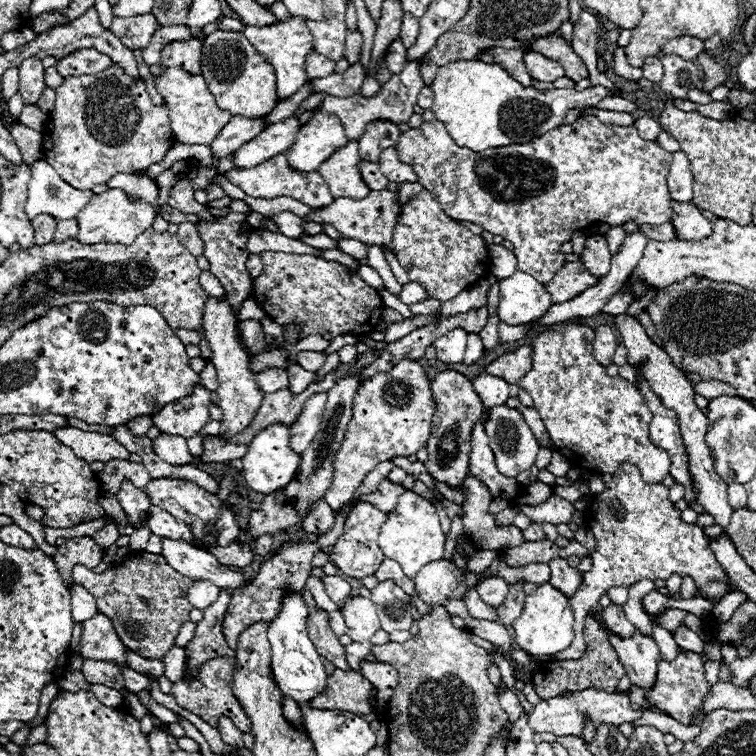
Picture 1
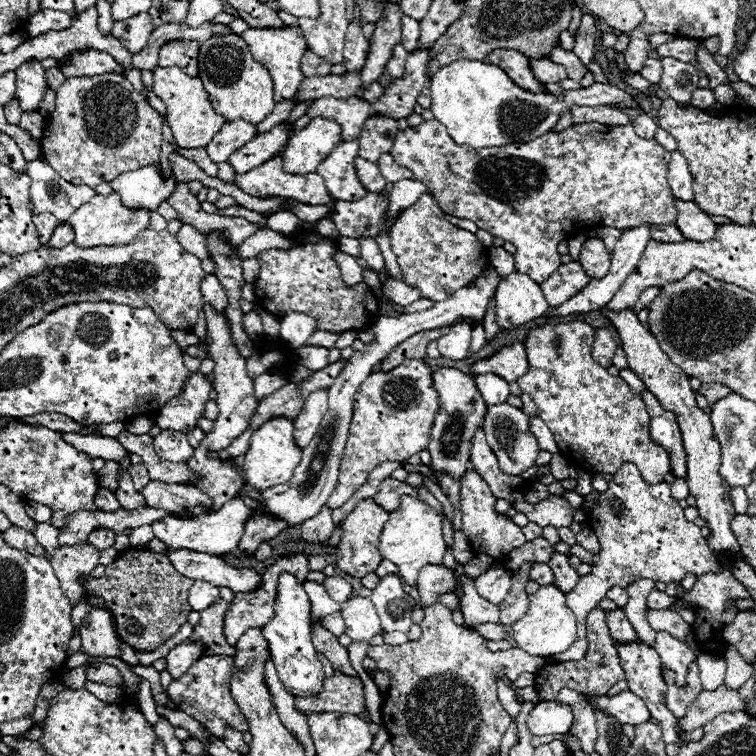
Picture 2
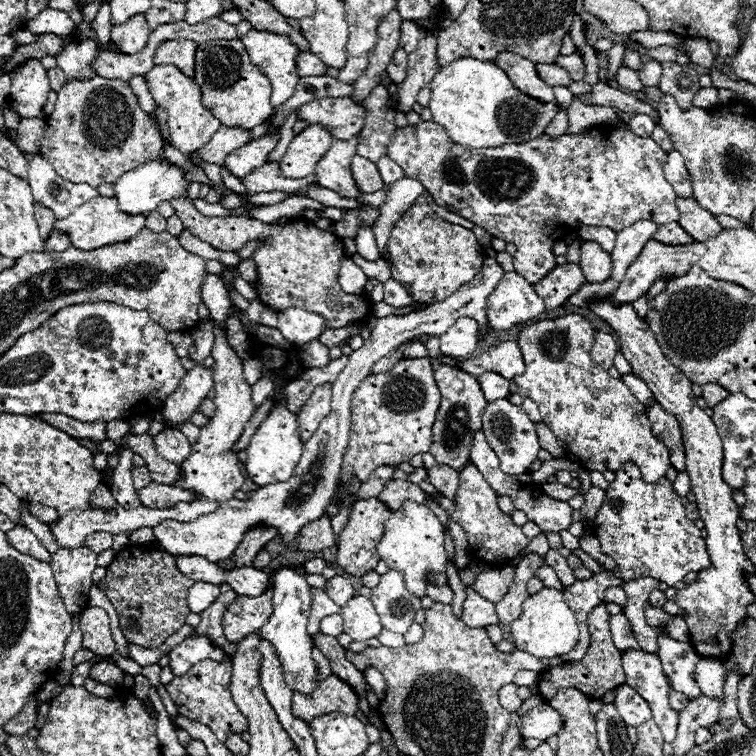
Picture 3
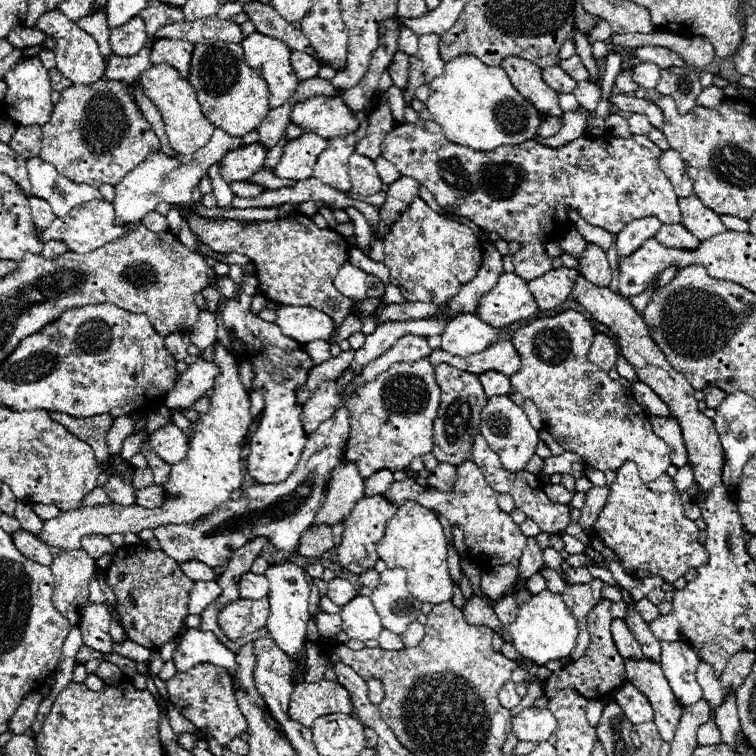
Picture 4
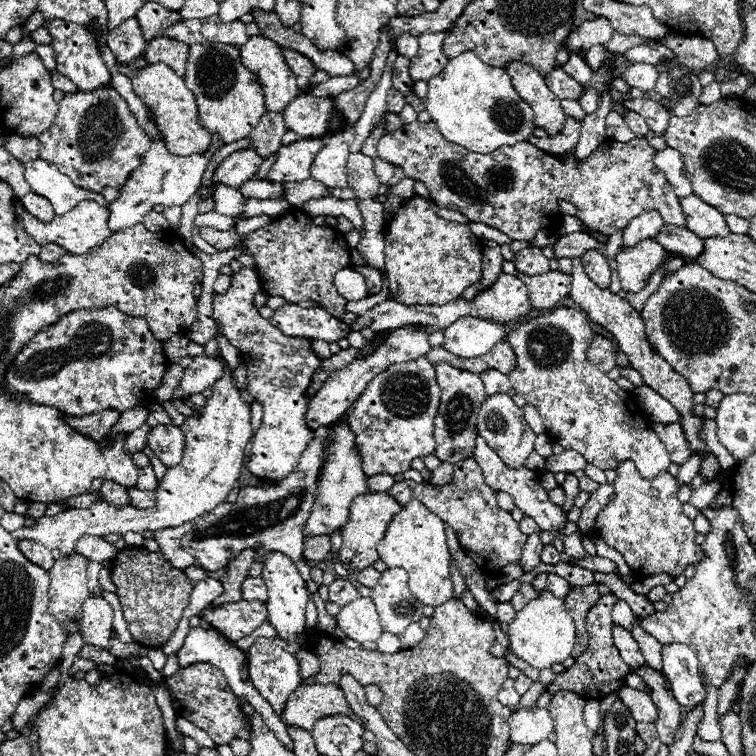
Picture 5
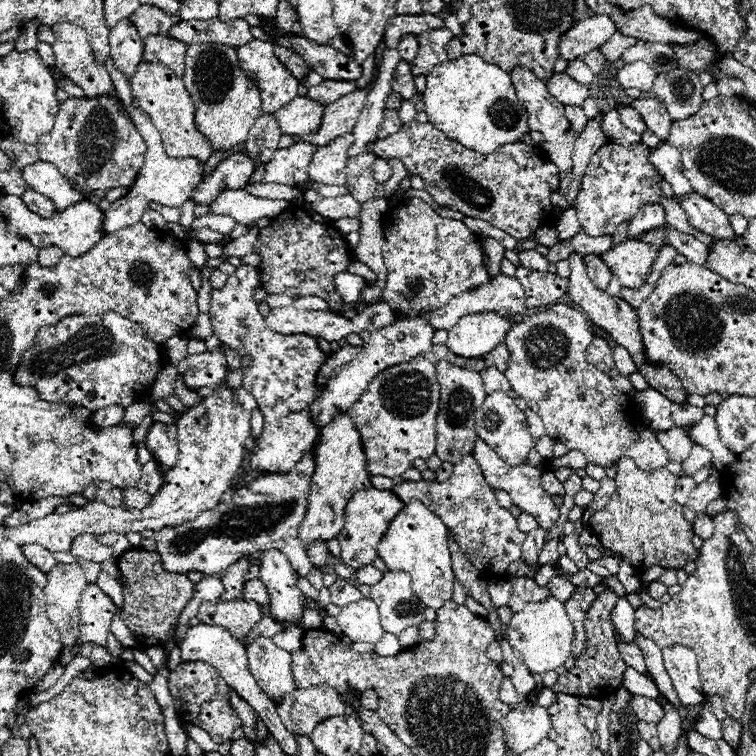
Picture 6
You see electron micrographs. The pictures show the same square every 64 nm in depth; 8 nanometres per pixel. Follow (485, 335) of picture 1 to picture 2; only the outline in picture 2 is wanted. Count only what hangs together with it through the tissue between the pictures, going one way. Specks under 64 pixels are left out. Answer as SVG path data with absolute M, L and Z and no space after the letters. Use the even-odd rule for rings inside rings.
M494 298L490 300L490 306L486 310L486 318L484 318L484 330L486 330L486 340L492 340L498 334L498 326L494 322Z

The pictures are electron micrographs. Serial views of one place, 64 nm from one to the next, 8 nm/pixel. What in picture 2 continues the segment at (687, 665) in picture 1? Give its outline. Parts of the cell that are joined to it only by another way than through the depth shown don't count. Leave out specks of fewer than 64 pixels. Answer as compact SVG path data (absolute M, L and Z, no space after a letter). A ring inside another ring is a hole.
M696 662L690 666L688 670L688 676L686 676L686 682L688 682L688 688L678 688L674 684L674 672L670 670L662 670L662 676L668 684L668 692L666 692L666 704L668 704L668 710L676 716L676 718L682 718L686 714L686 708L696 700L696 696L702 692L702 686L700 686L700 678L698 678L698 666Z

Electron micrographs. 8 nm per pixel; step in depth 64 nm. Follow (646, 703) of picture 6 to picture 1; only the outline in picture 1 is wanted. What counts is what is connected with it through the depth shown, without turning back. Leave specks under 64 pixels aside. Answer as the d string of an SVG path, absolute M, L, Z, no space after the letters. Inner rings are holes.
M582 690L582 692L570 692L568 696L556 696L556 698L548 698L548 700L540 700L530 718L528 718L528 724L532 726L534 732L552 732L556 736L568 736L568 734L574 734L574 736L582 736L582 728L584 728L584 716L590 716L590 720L594 722L594 726L598 724L614 724L614 726L620 726L622 722L634 722L638 718L642 718L644 714L644 708L640 710L634 710L632 708L632 702L630 702L630 696L626 692L622 694L608 694L604 690Z

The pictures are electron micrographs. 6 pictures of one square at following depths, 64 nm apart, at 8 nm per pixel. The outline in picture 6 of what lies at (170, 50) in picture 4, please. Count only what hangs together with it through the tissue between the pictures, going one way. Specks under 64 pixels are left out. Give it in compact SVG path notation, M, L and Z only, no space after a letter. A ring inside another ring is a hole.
M154 36L144 40L144 60L158 62L162 66L168 66L178 76L184 72L184 56L186 56L186 44L178 42L170 36Z

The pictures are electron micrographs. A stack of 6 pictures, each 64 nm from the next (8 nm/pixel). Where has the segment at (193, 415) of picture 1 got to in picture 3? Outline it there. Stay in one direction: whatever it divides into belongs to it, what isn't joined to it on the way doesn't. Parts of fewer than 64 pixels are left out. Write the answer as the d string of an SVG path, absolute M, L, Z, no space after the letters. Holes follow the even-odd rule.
M196 364L192 370L184 374L184 378L180 380L180 386L168 396L162 408L168 426L178 426L180 422L190 420L190 416L198 410L200 402L214 386L212 374L214 370L204 368L202 364Z

